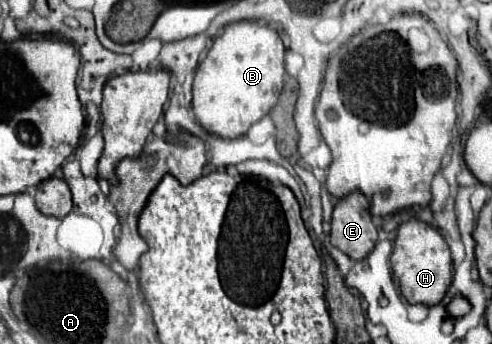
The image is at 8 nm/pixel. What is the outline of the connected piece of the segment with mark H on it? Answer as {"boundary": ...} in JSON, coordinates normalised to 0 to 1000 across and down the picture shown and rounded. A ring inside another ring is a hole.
{"boundary":[[[827,640],[811,657],[799,738],[795,738],[795,779],[811,814],[811,843],[831,884],[884,890],[900,872],[900,860],[917,831],[921,756],[917,756],[913,715],[892,680],[892,669],[852,640]]]}

